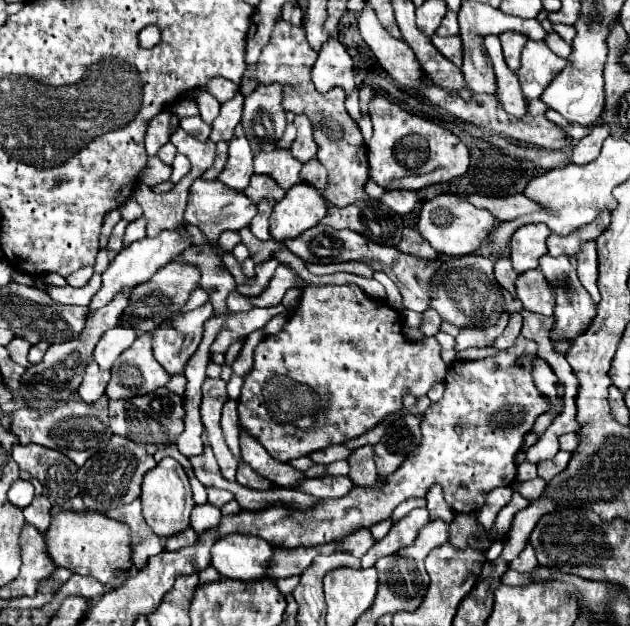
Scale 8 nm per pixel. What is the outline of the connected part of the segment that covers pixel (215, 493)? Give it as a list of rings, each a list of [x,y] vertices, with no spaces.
[[[209,488],[209,502],[213,504],[213,506],[217,506],[217,508],[221,508],[223,504],[227,504],[229,500],[233,500],[233,496],[231,496],[231,492],[227,492],[227,490],[219,490],[219,488]]]

